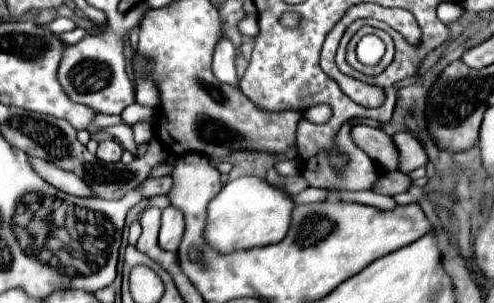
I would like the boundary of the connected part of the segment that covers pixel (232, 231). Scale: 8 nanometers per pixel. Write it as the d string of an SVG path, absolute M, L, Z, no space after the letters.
M239 177L235 181L229 181L221 193L211 199L205 239L219 253L233 253L239 249L279 243L289 231L293 207L295 205L291 197L283 189L269 185L259 177Z

